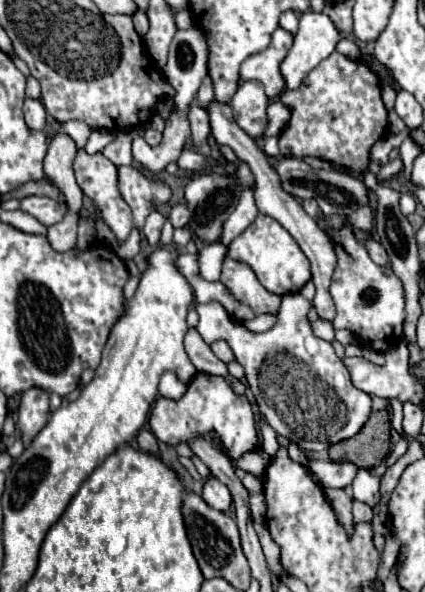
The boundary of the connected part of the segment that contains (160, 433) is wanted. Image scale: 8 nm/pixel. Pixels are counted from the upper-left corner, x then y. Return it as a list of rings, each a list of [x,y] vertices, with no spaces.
[[[207,373],[195,375],[181,401],[171,401],[165,397],[155,401],[149,425],[155,437],[171,447],[175,447],[177,443],[187,443],[189,437],[205,435],[209,429],[215,429],[221,437],[223,449],[229,451],[231,457],[239,457],[249,449],[257,449],[257,421],[249,401],[241,395],[235,395],[225,379]]]

